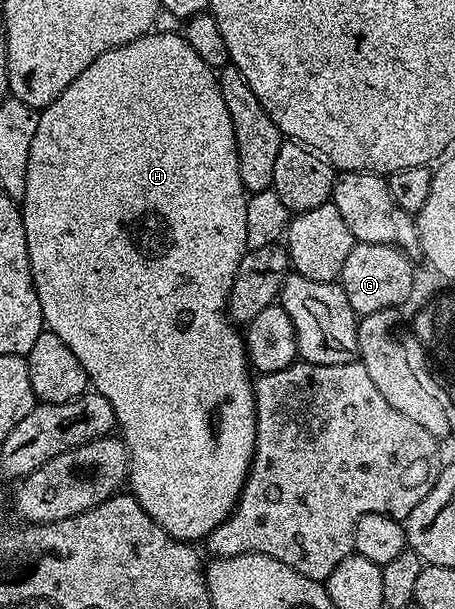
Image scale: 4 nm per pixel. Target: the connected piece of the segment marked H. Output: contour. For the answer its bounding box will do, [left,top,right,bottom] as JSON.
[19,29,257,541]

